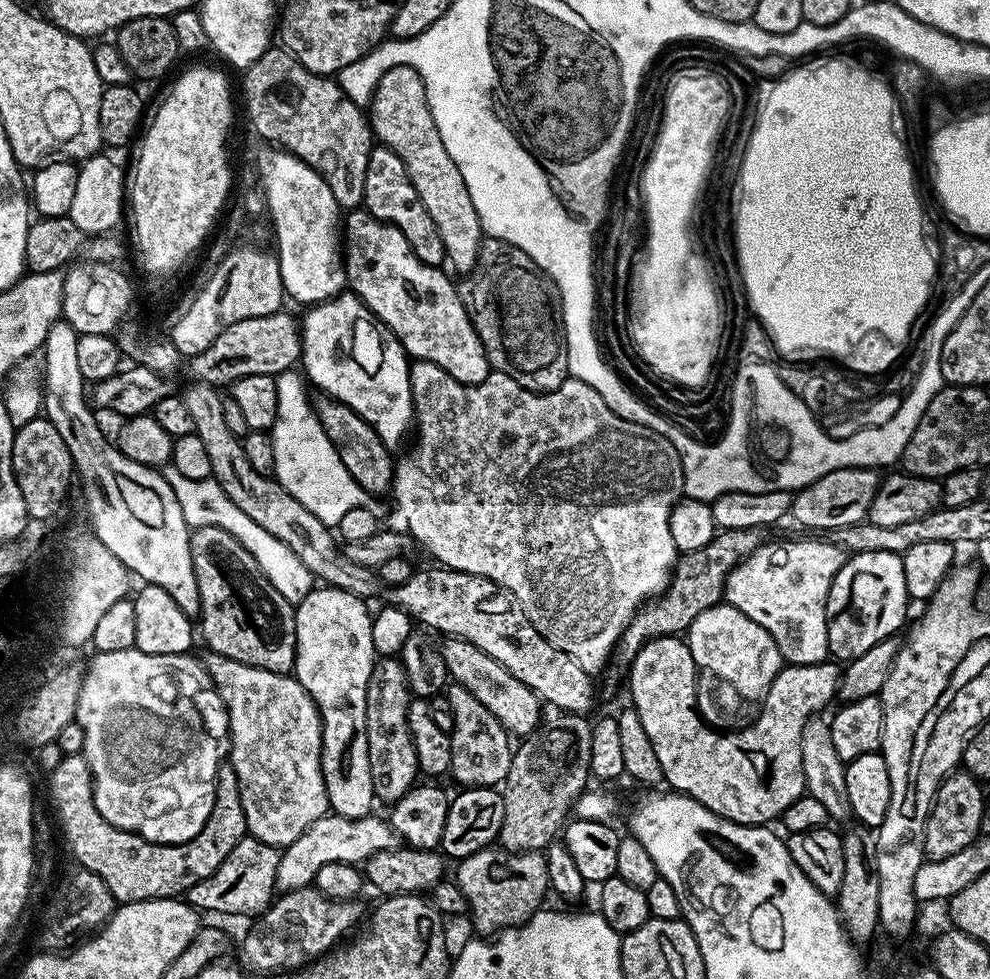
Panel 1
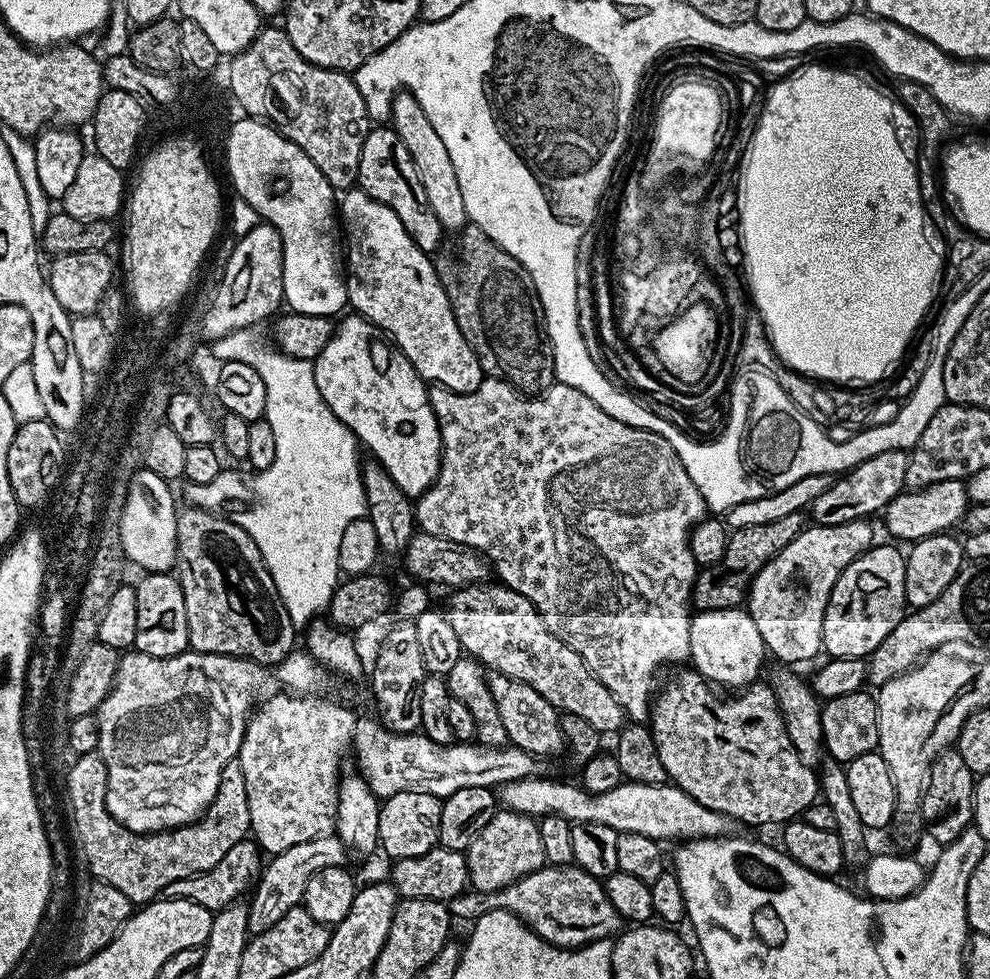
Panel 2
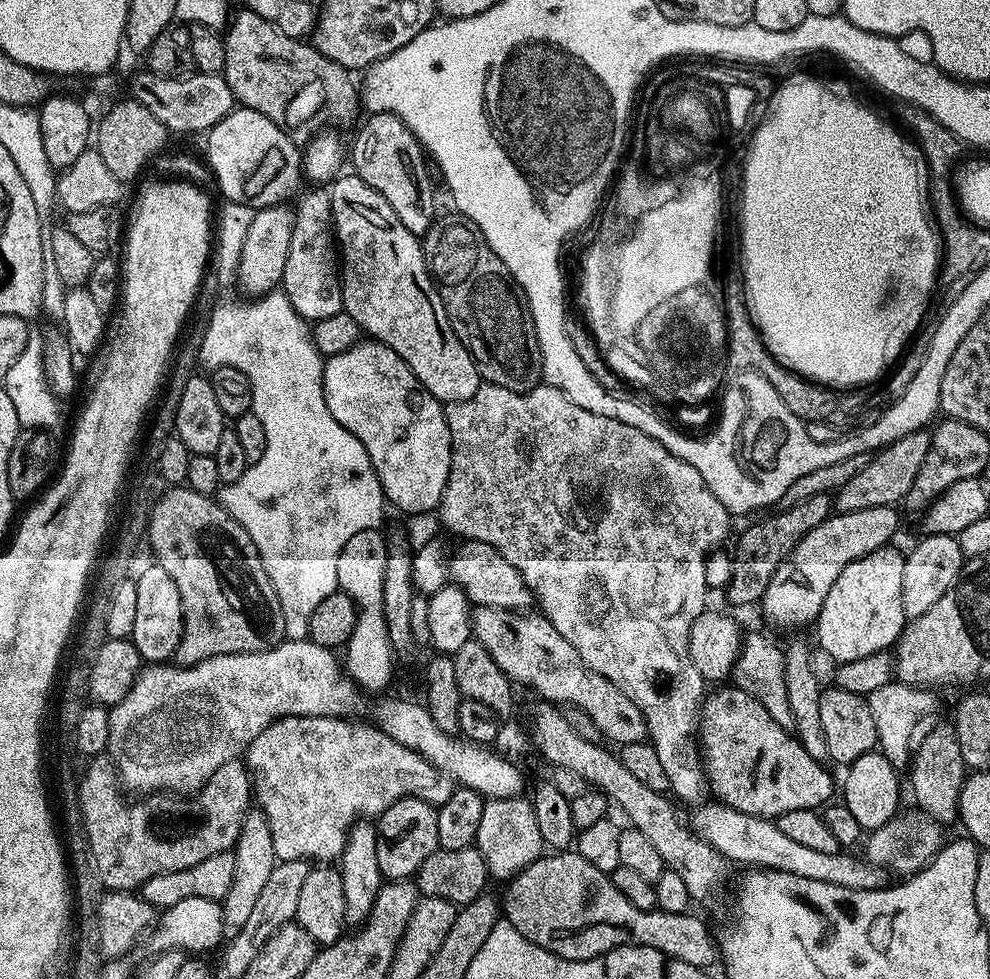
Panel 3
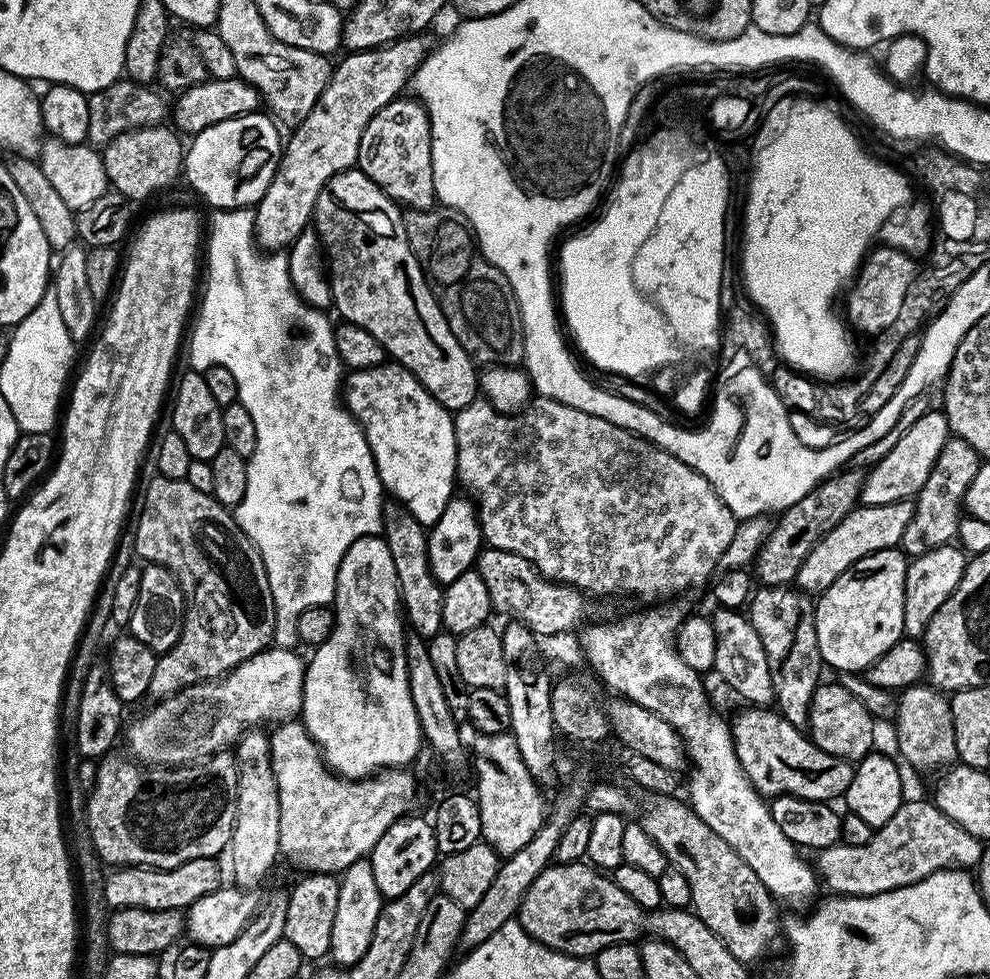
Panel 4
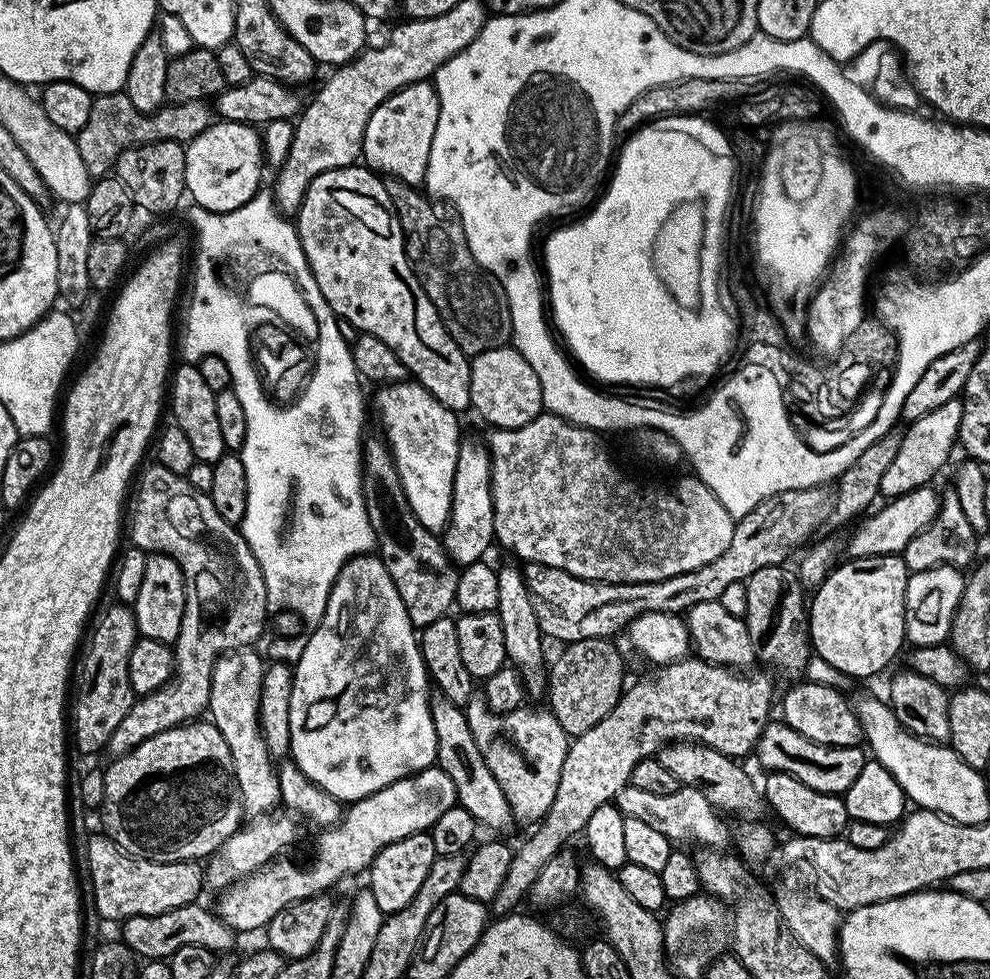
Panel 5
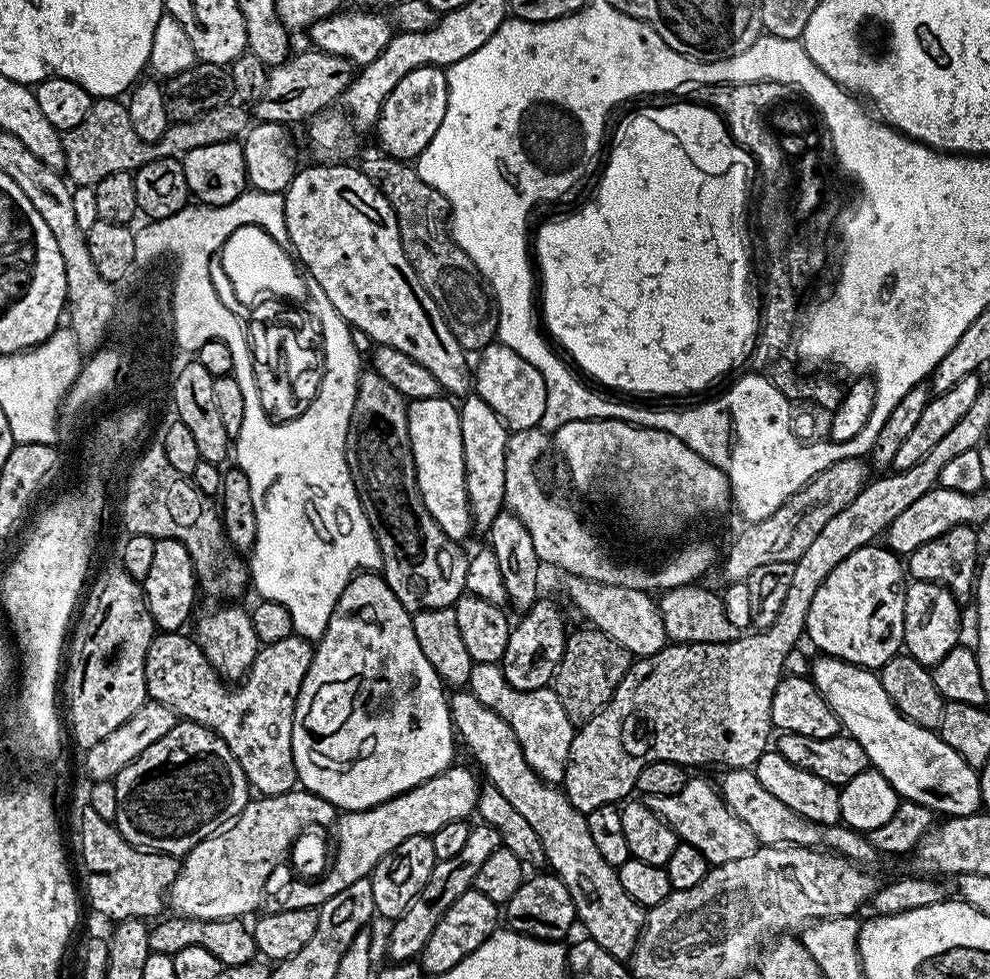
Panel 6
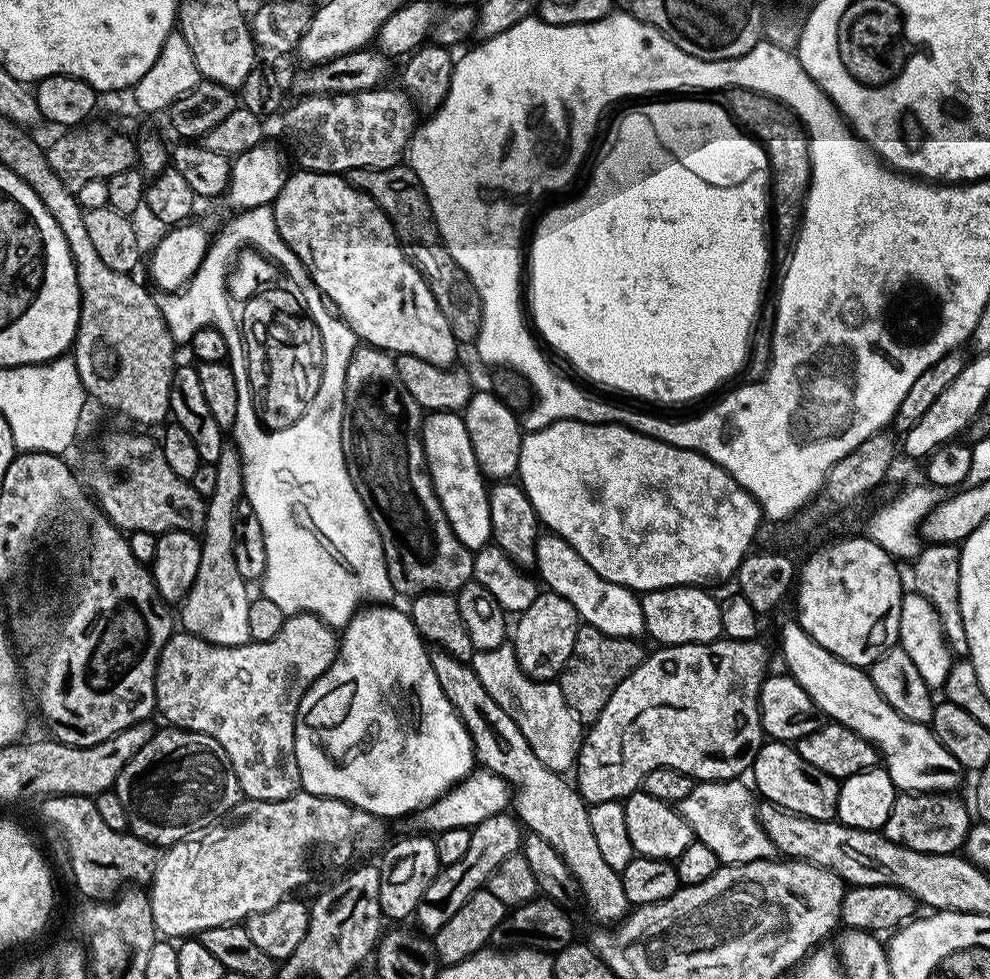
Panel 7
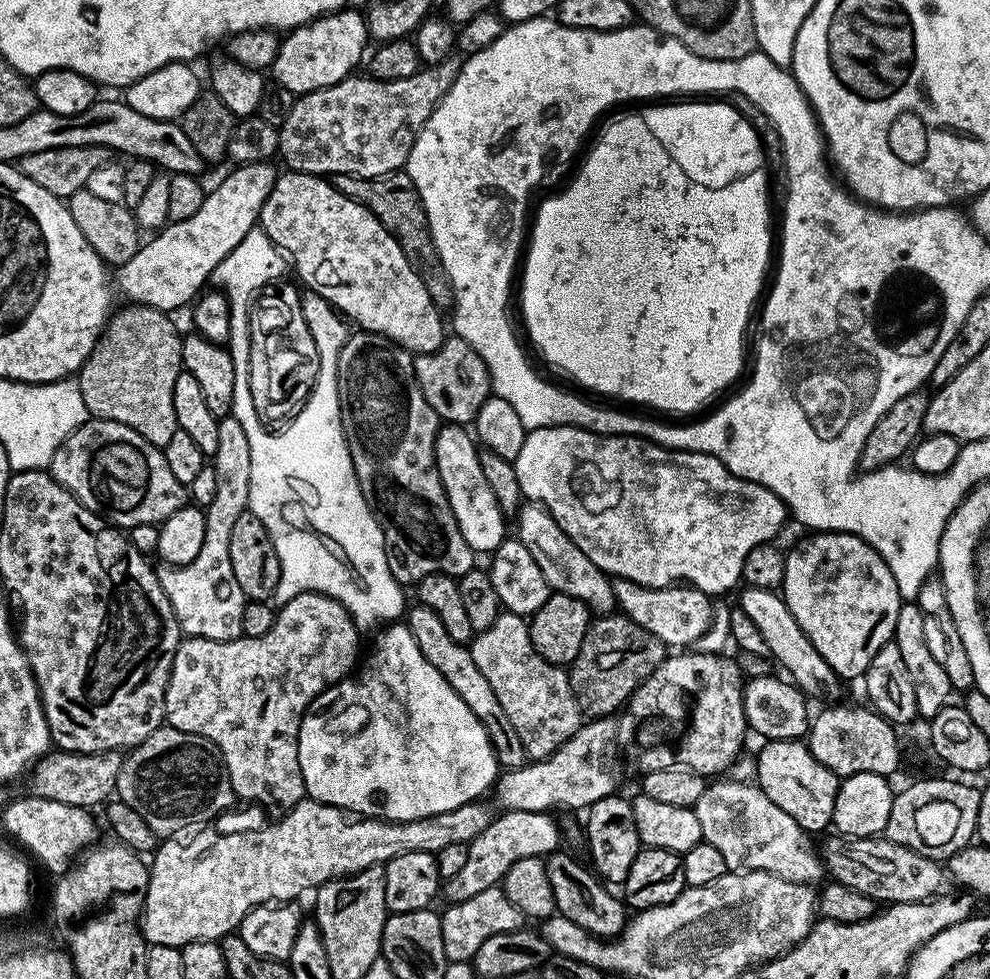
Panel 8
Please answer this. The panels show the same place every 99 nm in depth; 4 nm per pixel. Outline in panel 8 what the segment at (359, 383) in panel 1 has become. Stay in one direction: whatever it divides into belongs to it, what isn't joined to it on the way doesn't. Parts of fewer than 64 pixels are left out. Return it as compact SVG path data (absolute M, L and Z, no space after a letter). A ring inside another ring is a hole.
M445 423L438 430L436 465L442 478L442 486L446 490L446 498L450 502L450 510L454 510L458 530L462 530L462 538L466 538L473 552L491 554L506 538L506 518L490 491L490 485L486 483L486 474L482 474L480 453L481 449L473 433L465 425Z

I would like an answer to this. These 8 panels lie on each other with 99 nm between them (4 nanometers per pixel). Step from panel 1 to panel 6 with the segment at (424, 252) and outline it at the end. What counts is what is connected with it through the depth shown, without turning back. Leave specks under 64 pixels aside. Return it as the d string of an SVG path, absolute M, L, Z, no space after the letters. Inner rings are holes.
M427 64L418 66L418 70L410 70L410 74L406 74L406 78L402 78L394 90L390 90L374 125L374 133L380 139L379 151L396 160L415 161L426 146L430 146L430 138L434 138L438 126L442 126L447 101L448 73L445 69Z

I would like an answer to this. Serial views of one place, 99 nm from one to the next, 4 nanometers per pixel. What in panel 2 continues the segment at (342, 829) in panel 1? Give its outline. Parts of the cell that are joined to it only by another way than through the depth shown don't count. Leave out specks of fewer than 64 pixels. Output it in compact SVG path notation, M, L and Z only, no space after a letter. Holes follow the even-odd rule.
M335 834L310 838L310 842L298 842L298 846L290 846L290 850L282 850L271 857L272 860L263 865L260 878L254 885L251 893L252 900L248 904L248 931L252 934L259 934L270 930L286 910L297 907L304 899L306 882L318 870L330 866L345 867L350 853L344 847L340 837ZM256 892L256 893L255 893Z

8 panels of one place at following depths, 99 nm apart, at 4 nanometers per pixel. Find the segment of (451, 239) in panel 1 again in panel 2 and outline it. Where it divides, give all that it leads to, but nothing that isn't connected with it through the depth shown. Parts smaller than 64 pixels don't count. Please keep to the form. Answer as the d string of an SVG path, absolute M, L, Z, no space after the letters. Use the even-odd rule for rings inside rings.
M401 90L392 98L392 115L390 127L406 142L406 150L410 150L410 158L418 170L418 178L422 178L422 190L426 190L426 202L430 202L430 210L438 217L438 222L449 233L455 234L469 223L466 214L466 202L462 202L462 189L458 187L458 174L454 174L454 162L450 162L450 153L442 138L438 138L438 130L430 126L430 118L414 98L411 92Z

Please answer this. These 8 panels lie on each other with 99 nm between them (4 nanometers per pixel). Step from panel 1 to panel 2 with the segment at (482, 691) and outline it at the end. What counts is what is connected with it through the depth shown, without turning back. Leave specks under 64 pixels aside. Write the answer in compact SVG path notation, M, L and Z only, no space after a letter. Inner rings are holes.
M489 671L487 673L490 694L498 706L498 715L502 717L502 726L506 726L508 744L513 748L526 750L532 756L549 758L565 751L566 737L560 725L561 713L526 682L516 681L506 674Z

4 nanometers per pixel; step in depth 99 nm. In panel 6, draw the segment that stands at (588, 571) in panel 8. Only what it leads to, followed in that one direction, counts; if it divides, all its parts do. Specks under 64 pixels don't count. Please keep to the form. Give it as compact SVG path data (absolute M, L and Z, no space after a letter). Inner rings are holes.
M568 576L568 596L580 607L593 628L602 630L614 642L618 642L633 657L658 654L668 643L668 635L662 622L659 603L651 600L647 591L638 588L623 588L620 584L599 584L581 576Z

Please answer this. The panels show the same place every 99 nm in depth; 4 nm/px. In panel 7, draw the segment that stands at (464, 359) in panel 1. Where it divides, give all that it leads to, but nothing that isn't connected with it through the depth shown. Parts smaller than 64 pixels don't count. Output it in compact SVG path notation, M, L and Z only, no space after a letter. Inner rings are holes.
M296 170L293 176L291 173L285 179L278 198L272 201L270 207L274 214L274 222L278 226L278 234L282 234L286 246L290 246L290 250L294 250L294 254L298 254L298 258L302 258L310 278L318 286L318 290L324 293L325 301L335 309L340 319L350 326L350 330L354 330L357 341L373 348L383 348L384 351L393 354L422 358L422 362L430 362L430 366L438 366L439 368L451 368L457 363L458 341L450 330L450 322L446 322L446 314L442 314L442 310L438 310L438 302L434 302L434 294L430 294L430 286L424 281L422 273L413 266L412 261L404 257L404 252L396 243L396 232L392 229L392 223L388 221L384 211L374 202L374 198L370 198L361 188L349 182L343 175Z

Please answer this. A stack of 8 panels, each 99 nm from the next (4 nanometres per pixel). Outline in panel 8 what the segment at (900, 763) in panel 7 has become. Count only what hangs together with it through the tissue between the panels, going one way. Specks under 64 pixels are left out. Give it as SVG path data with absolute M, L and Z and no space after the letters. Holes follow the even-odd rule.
M745 587L743 591L738 608L762 634L762 639L768 647L768 656L781 669L784 667L789 672L787 675L790 677L791 683L795 684L801 692L809 697L821 696L824 702L835 701L839 697L836 695L840 692L842 681L826 662L826 658L822 658L822 654L818 654L818 650L814 650L810 638L806 638L806 634L802 634L798 622L794 622L794 614L790 614L790 610L786 606L783 595L779 591L771 592L761 588Z

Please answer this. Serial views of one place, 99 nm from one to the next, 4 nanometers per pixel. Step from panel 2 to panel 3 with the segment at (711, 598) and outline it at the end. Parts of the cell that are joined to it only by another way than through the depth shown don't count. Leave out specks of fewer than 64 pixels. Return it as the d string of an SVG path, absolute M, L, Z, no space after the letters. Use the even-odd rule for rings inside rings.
M815 496L814 498L810 498L809 500L803 500L802 502L798 502L797 504L790 504L784 507L781 507L779 510L781 512L773 511L771 514L773 516L768 516L765 520L756 520L752 525L749 526L748 529L745 530L744 533L740 536L740 541L736 544L736 552L734 551L734 555L732 556L732 566L733 566L733 576L730 578L728 585L726 587L726 594L728 594L728 600L732 604L737 604L738 607L744 608L747 604L756 604L759 605L761 601L763 601L764 595L766 594L766 586L770 586L770 578L774 578L774 574L778 570L778 566L782 566L782 562L786 562L788 557L792 555L792 552L797 548L798 545L802 542L802 538L806 538L806 534L810 530L814 530L814 526L818 526L822 523L823 520L827 520L830 513L833 511L834 504L828 496Z

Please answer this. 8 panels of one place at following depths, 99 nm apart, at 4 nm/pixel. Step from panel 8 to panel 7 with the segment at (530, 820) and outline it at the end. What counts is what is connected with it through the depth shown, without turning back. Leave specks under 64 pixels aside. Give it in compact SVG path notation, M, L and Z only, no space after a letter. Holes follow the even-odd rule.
M507 811L499 812L486 818L486 822L476 825L472 829L470 850L466 850L465 856L458 858L458 862L443 865L434 882L426 886L426 894L422 894L420 904L414 913L419 931L434 934L442 930L442 926L446 926L446 922L450 922L450 918L454 918L454 914L458 914L458 910L466 906L466 902L475 892L481 891L487 885L490 874L494 874L494 869L505 858L510 858L510 854L521 851L521 848L522 825L515 815Z

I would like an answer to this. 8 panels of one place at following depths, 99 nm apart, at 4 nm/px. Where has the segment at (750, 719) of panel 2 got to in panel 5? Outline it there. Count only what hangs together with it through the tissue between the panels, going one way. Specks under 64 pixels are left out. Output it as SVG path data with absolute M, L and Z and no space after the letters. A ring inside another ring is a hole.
M770 722L756 743L754 756L768 772L785 772L798 782L806 782L810 790L843 794L850 786L854 786L854 778L862 774L862 766L866 762L866 752L857 746L822 746L818 742L810 742L802 734L798 734L788 724Z

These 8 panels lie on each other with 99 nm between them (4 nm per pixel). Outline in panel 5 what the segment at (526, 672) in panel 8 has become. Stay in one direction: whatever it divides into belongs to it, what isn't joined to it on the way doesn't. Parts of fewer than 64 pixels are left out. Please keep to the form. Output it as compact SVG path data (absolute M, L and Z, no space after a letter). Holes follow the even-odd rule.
M476 694L468 701L466 711L470 734L474 734L474 742L478 742L490 774L498 778L498 786L506 794L513 821L521 820L532 826L544 819L554 802L554 794L558 794L558 778L562 778L562 762L566 762L570 738L558 726L558 718L554 718L552 711L528 707L497 714L488 708L483 695Z

